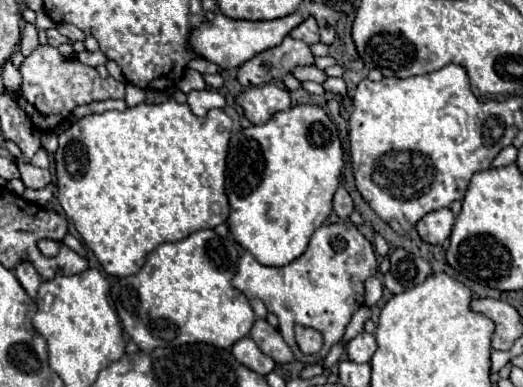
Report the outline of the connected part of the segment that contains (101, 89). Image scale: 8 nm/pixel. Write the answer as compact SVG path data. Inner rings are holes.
M40 45L20 67L22 73L22 93L18 95L18 105L26 111L30 121L40 131L56 129L78 105L104 99L124 99L124 83L108 77L102 79L96 69L82 65L78 59L66 59L56 47Z

